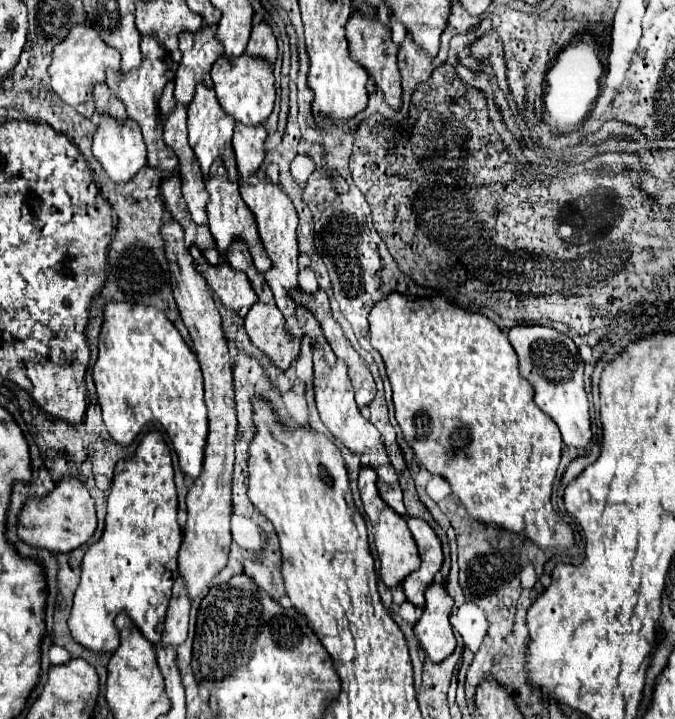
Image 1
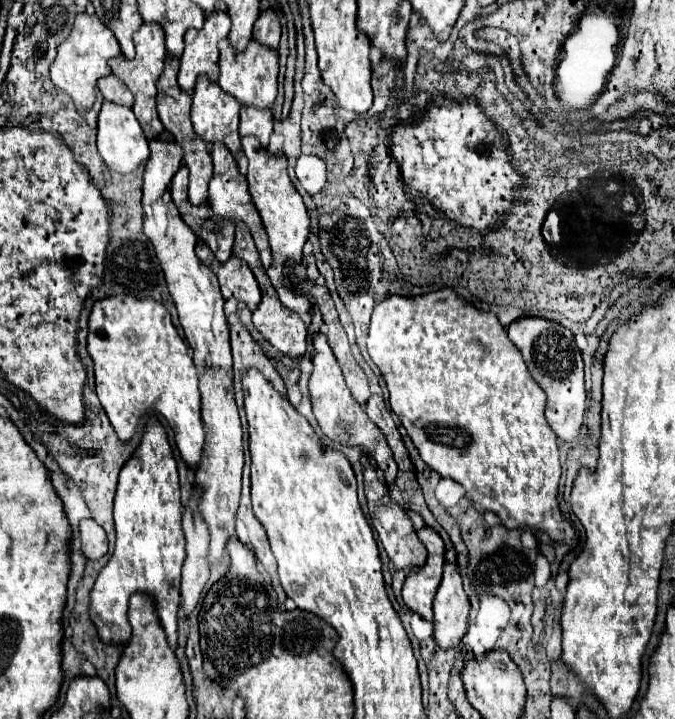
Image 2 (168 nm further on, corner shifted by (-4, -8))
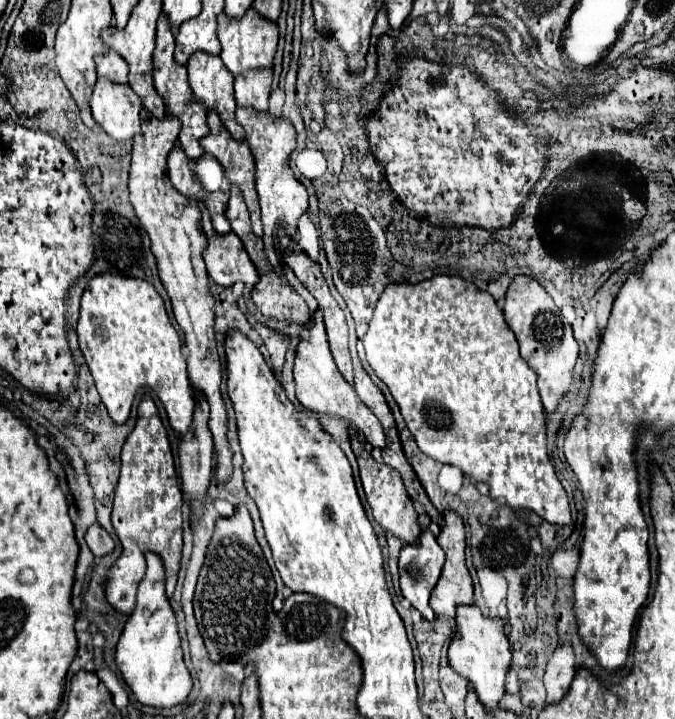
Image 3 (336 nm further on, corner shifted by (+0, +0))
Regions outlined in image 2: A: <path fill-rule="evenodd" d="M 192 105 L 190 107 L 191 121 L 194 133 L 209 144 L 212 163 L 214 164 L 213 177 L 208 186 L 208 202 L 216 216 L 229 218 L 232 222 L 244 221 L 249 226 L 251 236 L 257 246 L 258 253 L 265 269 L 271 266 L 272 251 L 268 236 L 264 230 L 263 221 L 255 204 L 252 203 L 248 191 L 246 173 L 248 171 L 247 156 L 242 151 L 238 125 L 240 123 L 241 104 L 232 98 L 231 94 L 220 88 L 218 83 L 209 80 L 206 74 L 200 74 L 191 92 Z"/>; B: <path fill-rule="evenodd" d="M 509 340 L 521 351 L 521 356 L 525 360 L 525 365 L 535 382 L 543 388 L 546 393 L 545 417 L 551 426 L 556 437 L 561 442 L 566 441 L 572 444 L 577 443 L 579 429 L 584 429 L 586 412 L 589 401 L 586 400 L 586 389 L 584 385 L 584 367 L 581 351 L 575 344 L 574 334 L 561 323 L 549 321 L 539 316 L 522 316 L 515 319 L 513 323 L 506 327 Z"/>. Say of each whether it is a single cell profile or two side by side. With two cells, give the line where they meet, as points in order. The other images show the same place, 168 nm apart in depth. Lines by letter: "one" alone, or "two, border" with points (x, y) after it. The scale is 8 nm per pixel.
A: two, border (209, 145), (213, 141), (220, 141), (233, 157), (238, 170), (245, 176)
B: one

